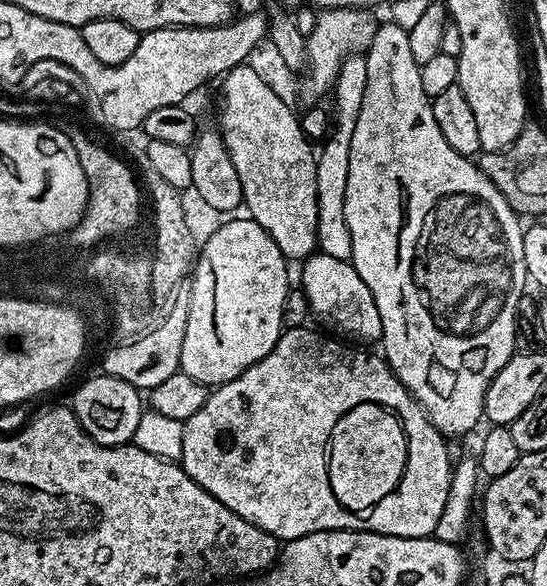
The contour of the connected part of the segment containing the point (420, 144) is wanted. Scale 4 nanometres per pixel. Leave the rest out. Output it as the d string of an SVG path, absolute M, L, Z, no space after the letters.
M386 20L377 27L369 49L365 51L367 84L348 155L348 188L344 188L344 220L348 220L348 232L352 232L350 261L354 263L356 272L360 272L360 280L368 284L368 292L372 292L372 300L376 300L376 308L380 311L382 325L380 353L392 368L394 375L402 381L404 388L408 388L412 397L422 405L422 411L428 415L430 423L443 436L451 436L450 434L466 434L478 421L483 421L485 393L488 392L489 382L515 354L518 340L518 305L527 293L526 286L528 287L522 235L524 222L518 211L510 207L509 200L503 196L500 188L496 188L496 184L478 166L477 161L456 152L456 148L452 148L452 144L444 140L444 132L440 132L440 124L436 124L434 103L424 92L424 84L420 84L422 68L412 56L412 44L408 42L409 35L408 30L398 27L391 20Z

